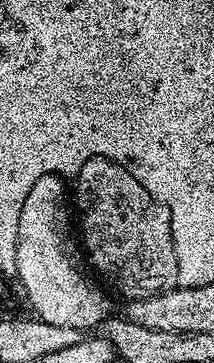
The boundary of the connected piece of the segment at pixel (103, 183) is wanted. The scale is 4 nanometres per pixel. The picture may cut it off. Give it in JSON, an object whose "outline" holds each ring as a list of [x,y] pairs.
{"outline":[[[95,156],[83,164],[83,168],[75,175],[77,191],[72,191],[71,198],[77,201],[75,214],[81,217],[79,222],[79,242],[83,247],[84,257],[118,290],[126,294],[126,299],[153,298],[168,290],[175,290],[179,285],[181,270],[177,267],[179,255],[173,247],[173,233],[171,232],[171,220],[169,209],[161,202],[151,197],[147,188],[127,172],[119,164],[115,164],[110,158]]]}

